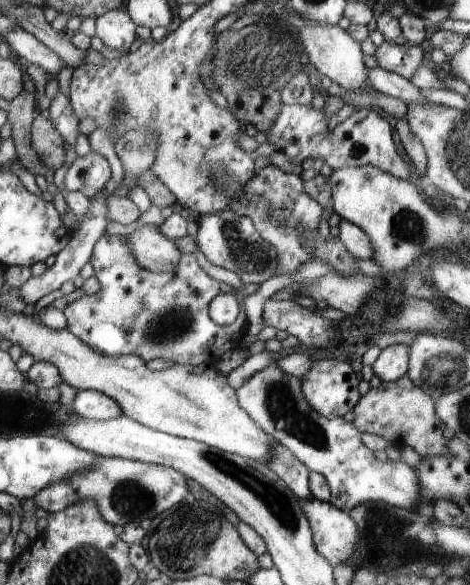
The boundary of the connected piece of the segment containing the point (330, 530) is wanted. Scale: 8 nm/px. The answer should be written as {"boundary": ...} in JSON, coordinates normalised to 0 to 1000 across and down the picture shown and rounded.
{"boundary":[[[674,853],[640,855],[640,870],[664,899],[664,921],[672,940],[706,962],[709,969],[736,964],[760,938],[766,906],[747,880]]]}

